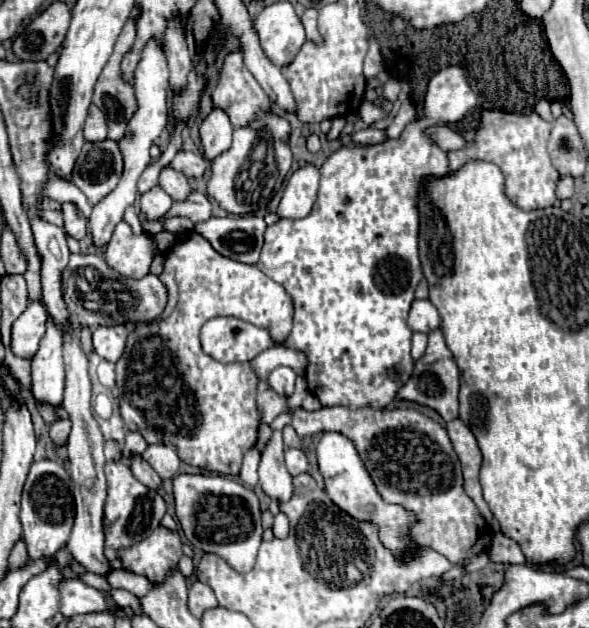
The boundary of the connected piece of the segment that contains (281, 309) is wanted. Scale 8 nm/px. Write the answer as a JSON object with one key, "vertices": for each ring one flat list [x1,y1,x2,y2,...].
{"vertices":[[190,232,172,246,165,256,160,280,168,288,168,300,163,313,154,322,136,324,128,336,126,350,116,362,116,386,120,394,120,414,124,424,142,434,148,444,170,444,182,462,206,472,236,476,242,466,242,456,256,444,260,414,256,408,258,376,248,362,220,364,202,352,198,334,204,322,212,316,234,316,254,326,266,328,276,342,284,342,292,328,294,306,286,288,270,280,256,266,242,264,218,254,208,240,198,232]]}

